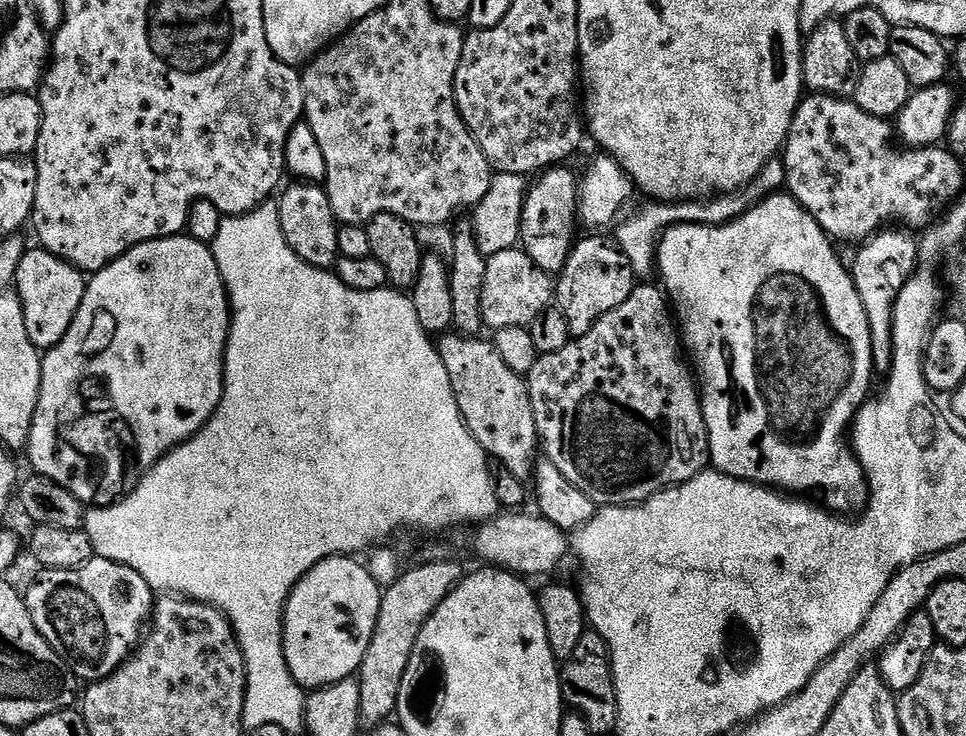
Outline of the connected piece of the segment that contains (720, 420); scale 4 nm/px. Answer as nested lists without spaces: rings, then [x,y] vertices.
[[[773,194],[729,224],[676,224],[666,229],[656,245],[656,268],[658,276],[660,272],[659,283],[674,309],[682,343],[690,353],[698,377],[711,467],[736,480],[751,480],[753,484],[771,486],[788,494],[821,492],[828,496],[827,507],[833,513],[858,514],[868,503],[870,489],[860,459],[850,447],[850,429],[856,413],[869,399],[868,391],[872,388],[874,369],[870,322],[866,318],[862,298],[858,296],[852,281],[851,271],[840,261],[839,254],[832,247],[834,244],[828,233],[822,230],[822,226],[818,226],[818,222],[814,222],[811,214],[791,194]]]

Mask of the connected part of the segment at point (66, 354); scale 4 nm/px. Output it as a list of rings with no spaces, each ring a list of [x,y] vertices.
[[[187,234],[178,236],[168,236],[165,240],[151,240],[145,244],[134,246],[122,258],[118,258],[112,264],[106,265],[100,272],[95,273],[87,281],[84,289],[84,297],[82,298],[82,306],[78,306],[78,314],[74,318],[74,322],[70,326],[70,330],[66,330],[66,338],[62,338],[62,342],[58,342],[53,348],[47,349],[46,355],[42,360],[42,382],[40,383],[40,393],[38,394],[38,406],[36,413],[32,418],[30,426],[30,434],[28,435],[28,447],[26,449],[26,457],[32,463],[31,471],[38,476],[45,476],[54,482],[58,482],[58,486],[66,486],[66,490],[70,490],[70,494],[74,494],[74,498],[78,498],[81,504],[94,508],[109,508],[111,504],[117,504],[123,500],[140,484],[141,478],[146,475],[156,463],[166,455],[167,452],[173,452],[180,444],[190,439],[194,434],[198,434],[198,430],[202,430],[202,426],[206,426],[208,419],[214,414],[214,410],[218,410],[218,406],[222,402],[222,394],[224,393],[224,351],[228,345],[228,325],[232,322],[232,313],[228,303],[228,292],[224,289],[222,282],[222,274],[218,270],[218,262],[214,258],[211,247],[205,241],[193,240]]]

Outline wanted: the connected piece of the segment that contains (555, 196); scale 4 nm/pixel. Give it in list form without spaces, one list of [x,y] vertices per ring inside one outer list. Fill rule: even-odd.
[[[553,166],[539,173],[535,180],[529,187],[528,197],[524,199],[519,243],[524,253],[543,272],[558,274],[568,264],[578,239],[578,233],[576,233],[580,207],[578,176],[575,176],[568,166]]]

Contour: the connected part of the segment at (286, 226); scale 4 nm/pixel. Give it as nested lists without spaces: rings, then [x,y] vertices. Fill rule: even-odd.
[[[319,183],[293,184],[293,188],[285,187],[279,193],[281,196],[278,196],[278,222],[282,222],[282,234],[290,250],[294,250],[294,254],[298,254],[302,262],[315,268],[335,269],[336,261],[341,257],[338,250],[338,230],[341,225],[330,206],[328,191]]]

